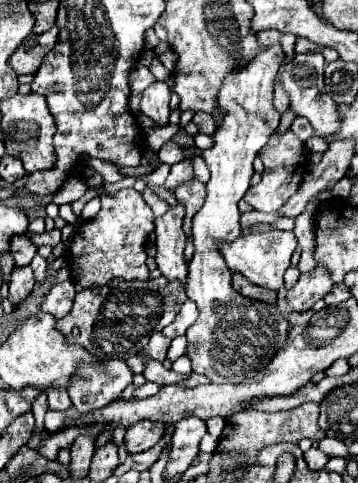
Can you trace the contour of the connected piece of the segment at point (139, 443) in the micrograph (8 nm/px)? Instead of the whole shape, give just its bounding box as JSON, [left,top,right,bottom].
[126,420,164,452]

